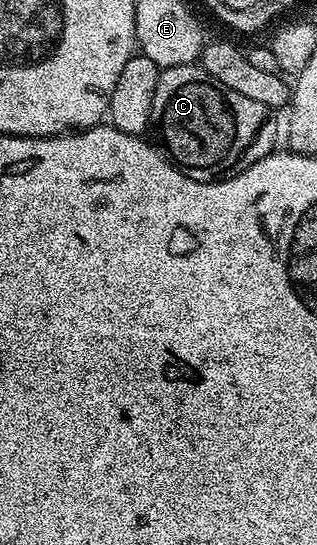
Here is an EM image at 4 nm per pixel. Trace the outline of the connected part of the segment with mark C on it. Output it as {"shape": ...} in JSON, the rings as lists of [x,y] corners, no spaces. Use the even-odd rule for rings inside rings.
{"shape":[[[198,63],[182,64],[160,71],[149,128],[155,131],[158,147],[176,168],[189,178],[206,182],[241,174],[253,162],[261,162],[276,151],[275,135],[280,135],[281,128],[271,116],[272,109],[229,90],[229,86],[221,86]]]}

